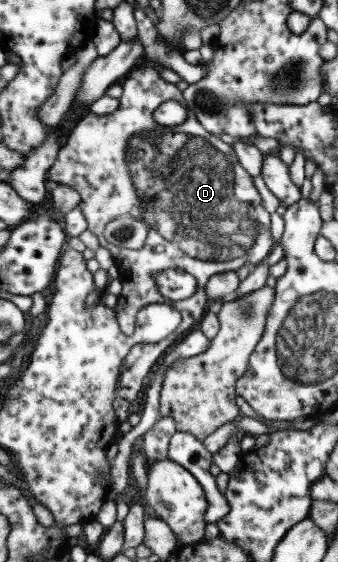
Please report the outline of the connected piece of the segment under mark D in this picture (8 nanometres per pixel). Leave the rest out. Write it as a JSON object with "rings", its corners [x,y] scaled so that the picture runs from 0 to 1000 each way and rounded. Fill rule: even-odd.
{"rings":[[[429,110],[414,112],[405,125],[385,128],[361,142],[364,165],[340,201],[299,206],[269,201],[240,212],[198,244],[192,258],[178,262],[136,315],[145,322],[201,329],[234,342],[243,351],[237,370],[260,397],[260,409],[287,420],[293,436],[334,454],[337,470],[352,479],[349,495],[364,507],[334,548],[358,589],[373,598],[393,594],[405,553],[441,539],[494,539],[538,560],[524,585],[488,603],[464,610],[402,610],[367,635],[343,692],[349,701],[334,712],[334,731],[349,758],[379,746],[385,715],[423,692],[429,671],[450,664],[456,653],[482,639],[488,621],[553,589],[580,585],[601,559],[612,555],[612,544],[621,541],[609,523],[615,496],[639,486],[701,482],[725,470],[754,473],[778,466],[820,434],[802,418],[799,379],[769,363],[775,354],[754,333],[751,319],[713,297],[683,256],[660,253],[651,242],[607,231],[562,198],[541,222],[524,222],[512,230],[459,222],[453,201],[485,180],[518,178],[550,189],[538,162],[518,148],[491,146],[476,139],[473,121],[470,116]],[[364,379],[385,379],[402,388],[423,390],[438,400],[429,432],[411,443],[346,440],[308,422],[311,402],[328,395],[340,397],[346,386]],[[512,477],[553,480],[583,498],[580,520],[559,532],[512,536],[470,521],[462,489]]]}

